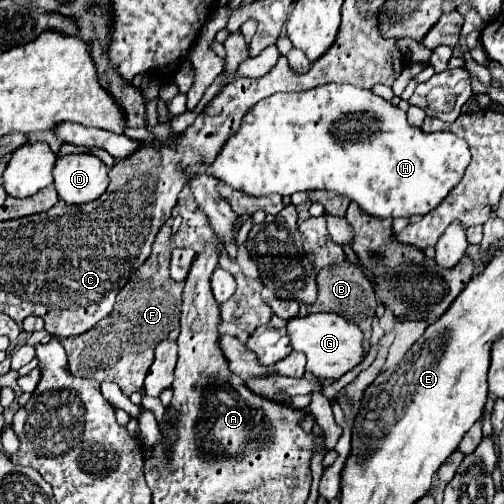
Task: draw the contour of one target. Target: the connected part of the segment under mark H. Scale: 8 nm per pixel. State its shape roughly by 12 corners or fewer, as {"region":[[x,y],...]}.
{"region":[[355,85],[253,105],[207,175],[433,211],[469,145]]}

